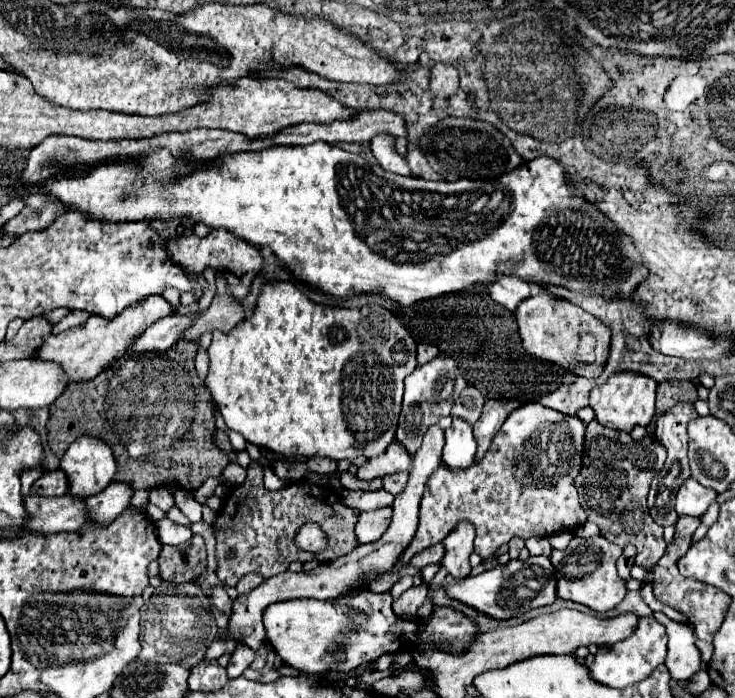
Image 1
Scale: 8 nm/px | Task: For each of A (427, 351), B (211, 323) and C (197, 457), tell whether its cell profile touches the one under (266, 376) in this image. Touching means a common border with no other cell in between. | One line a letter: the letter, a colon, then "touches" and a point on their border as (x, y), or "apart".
A: touches (416, 355)
B: touches (230, 329)
C: touches (208, 391)

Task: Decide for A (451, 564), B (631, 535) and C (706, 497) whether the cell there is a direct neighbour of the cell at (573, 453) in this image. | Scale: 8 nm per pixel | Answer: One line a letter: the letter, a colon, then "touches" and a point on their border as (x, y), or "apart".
A: touches (456, 525)
B: touches (578, 475)
C: apart

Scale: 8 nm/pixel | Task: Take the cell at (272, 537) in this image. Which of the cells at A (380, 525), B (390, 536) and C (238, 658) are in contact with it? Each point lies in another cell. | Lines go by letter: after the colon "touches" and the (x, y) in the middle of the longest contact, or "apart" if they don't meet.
A: touches (354, 528)
B: touches (340, 556)
C: apart

